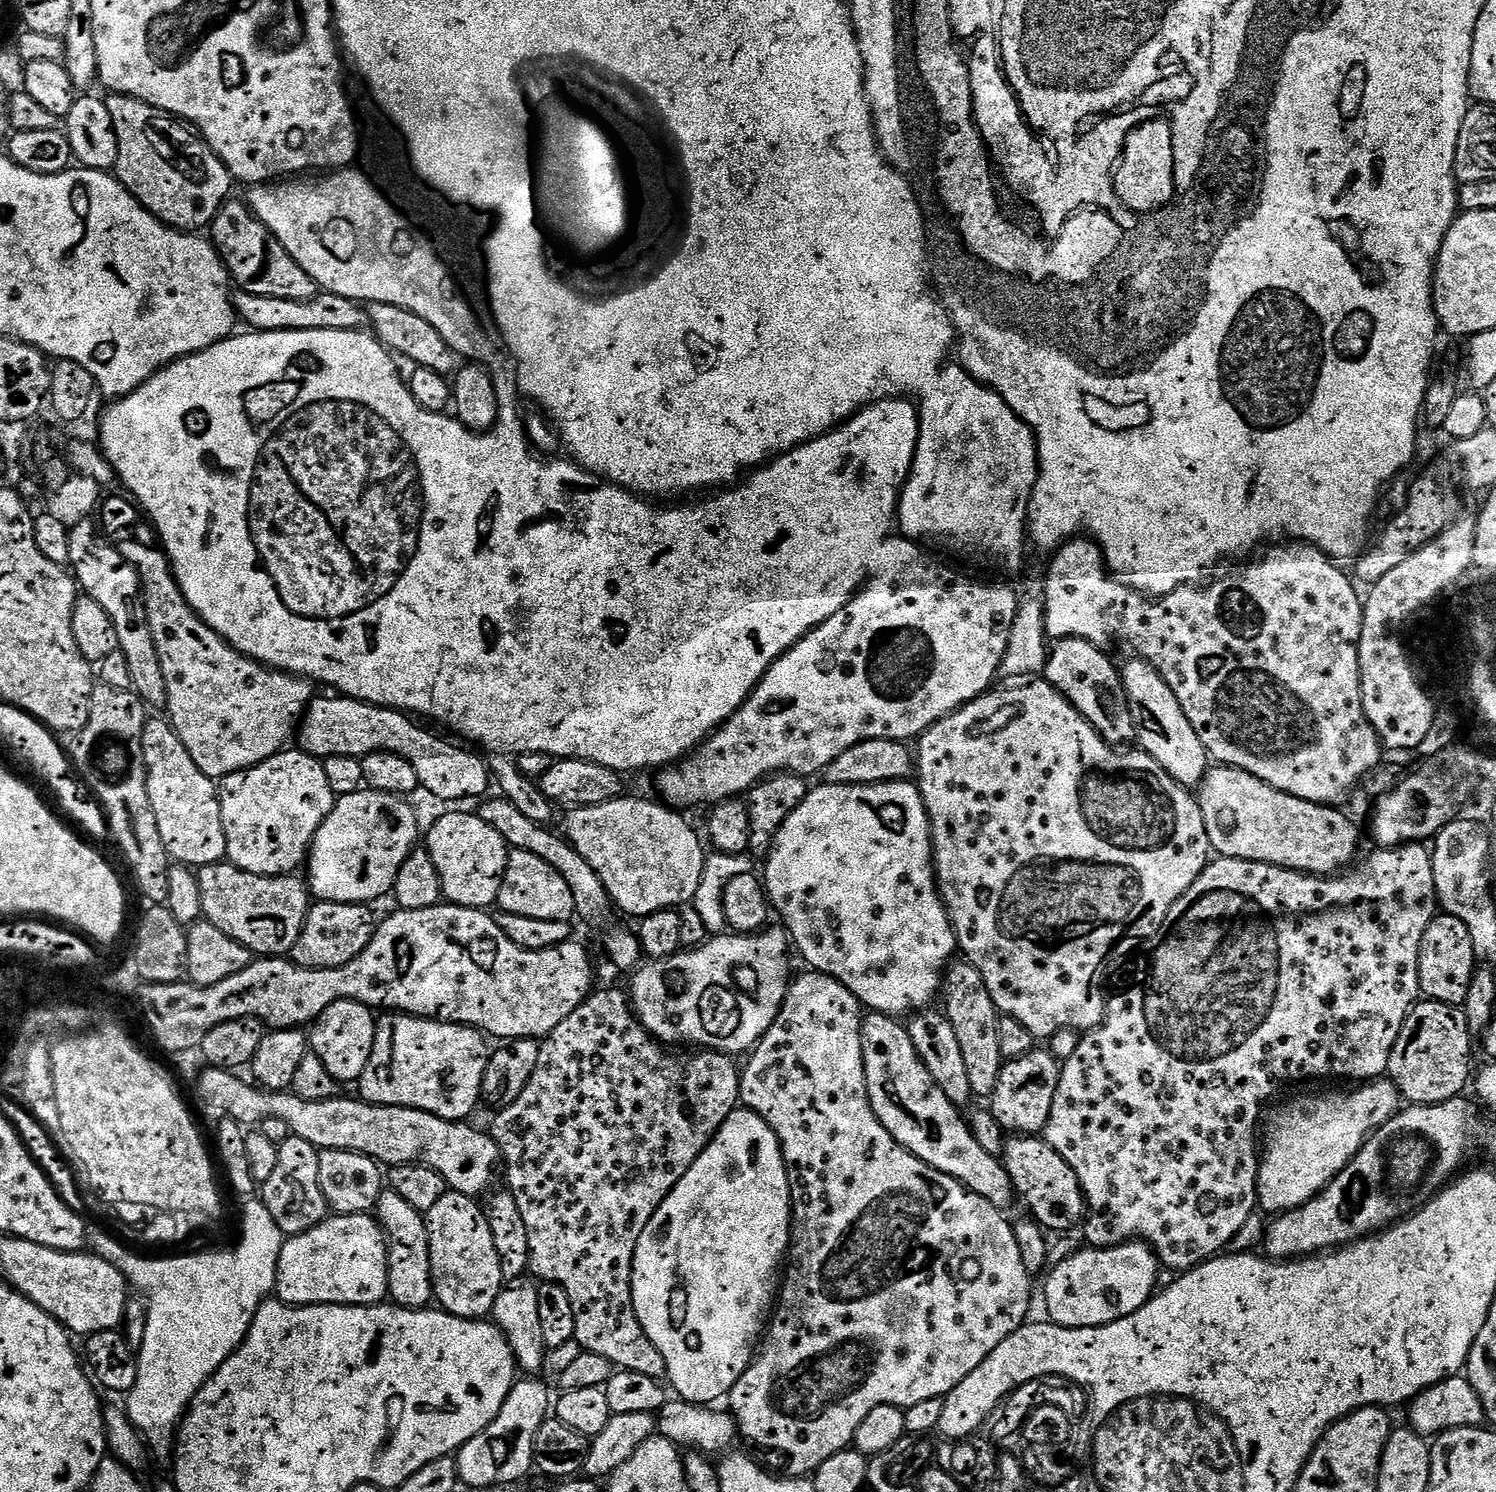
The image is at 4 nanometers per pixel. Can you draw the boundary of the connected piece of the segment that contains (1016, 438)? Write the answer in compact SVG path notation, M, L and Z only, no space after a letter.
M954 364L954 366L947 365L940 369L935 375L935 383L936 380L940 383L940 396L936 396L933 400L924 400L919 401L918 411L920 413L920 437L918 438L918 442L916 443L916 457L914 458L914 462L912 463L912 469L908 472L908 479L904 481L904 487L900 494L900 503L898 505L898 528L901 528L903 535L907 537L907 539L913 542L923 542L925 545L933 544L936 548L945 548L948 552L953 552L956 556L965 556L966 559L972 560L981 560L984 564L993 564L996 568L1001 568L1004 572L1016 572L1020 567L1024 564L1024 540L1026 544L1026 525L1028 523L1028 503L1030 502L1030 498L1032 497L1032 491L1034 490L1034 486L1036 485L1036 475L1040 473L1040 459L1038 458L1038 454L1036 453L1036 439L1034 438L1034 434L1030 430L1030 426L1026 422L1022 422L1022 418L1018 418L1018 414L1014 414L1014 410L1010 410L1010 406L1006 406L1006 402L1004 399L997 394L994 389L988 387L987 384L981 384L980 381L975 380L973 376L969 375L965 369L958 364Z

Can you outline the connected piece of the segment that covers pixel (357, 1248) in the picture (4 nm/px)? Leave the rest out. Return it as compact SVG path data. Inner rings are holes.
M354 1214L353 1216L329 1215L328 1219L306 1230L297 1236L287 1237L282 1246L282 1254L278 1258L278 1270L276 1271L275 1295L285 1304L353 1304L367 1308L370 1304L382 1304L389 1299L388 1295L388 1241L380 1221L372 1214Z

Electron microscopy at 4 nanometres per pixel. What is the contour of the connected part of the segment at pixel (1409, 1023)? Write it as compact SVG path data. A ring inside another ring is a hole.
M1421 999L1406 1018L1398 1042L1394 1042L1387 1079L1412 1106L1445 1104L1447 1100L1457 1099L1467 1084L1469 1087L1473 1075L1472 1036L1474 1030L1467 1025L1463 1007Z

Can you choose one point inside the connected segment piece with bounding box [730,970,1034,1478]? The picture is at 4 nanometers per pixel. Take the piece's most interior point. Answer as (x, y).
(902, 1282)

